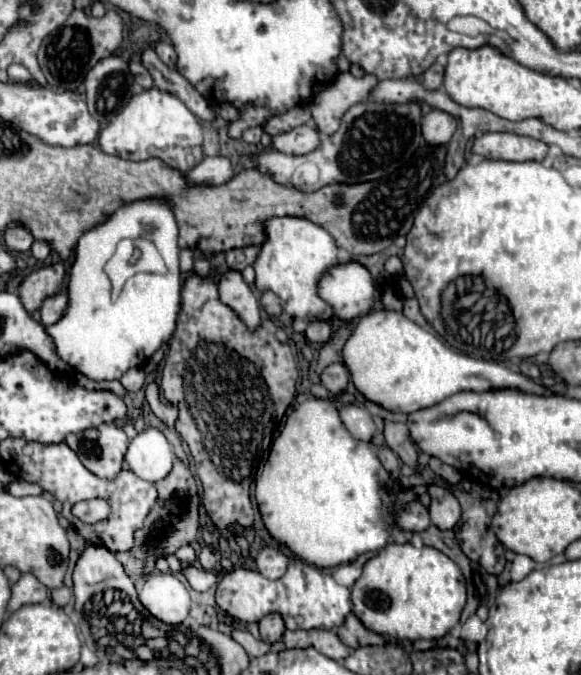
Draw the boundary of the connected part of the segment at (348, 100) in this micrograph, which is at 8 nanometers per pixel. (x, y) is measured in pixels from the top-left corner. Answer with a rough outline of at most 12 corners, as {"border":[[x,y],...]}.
{"border":[[339,73],[309,103],[319,133],[335,133],[351,105],[367,101],[377,77]]}

